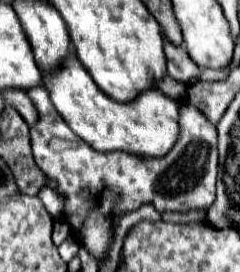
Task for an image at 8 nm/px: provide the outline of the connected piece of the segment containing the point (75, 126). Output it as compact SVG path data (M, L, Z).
M70 53L60 67L44 73L44 87L68 127L98 151L122 149L142 157L166 155L178 139L178 103L160 91L142 91L134 103L118 103L104 95L82 63Z

